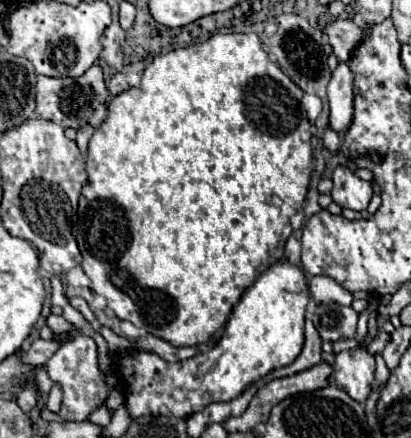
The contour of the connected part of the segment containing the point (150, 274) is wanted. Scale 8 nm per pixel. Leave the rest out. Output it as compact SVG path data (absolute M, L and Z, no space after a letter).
M215 34L195 48L181 48L179 52L173 50L169 54L157 56L145 68L137 88L129 88L111 100L107 106L109 114L105 122L89 140L89 180L83 186L79 200L77 244L83 254L81 268L91 280L91 290L107 298L107 306L117 314L117 318L133 322L135 326L169 342L171 346L203 344L225 326L243 290L253 284L253 280L267 268L267 264L283 258L285 242L293 232L289 218L295 210L301 208L311 178L311 122L307 120L301 98L301 88L293 84L275 62L269 60L257 34Z

